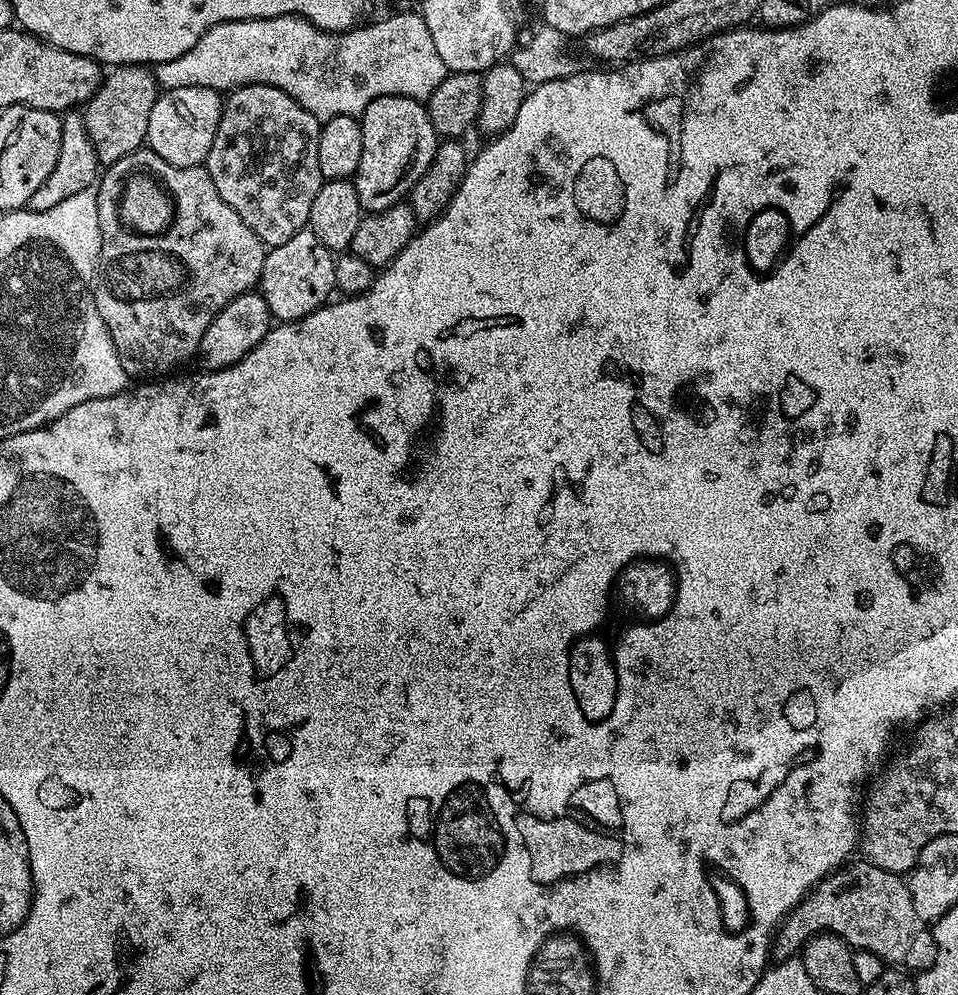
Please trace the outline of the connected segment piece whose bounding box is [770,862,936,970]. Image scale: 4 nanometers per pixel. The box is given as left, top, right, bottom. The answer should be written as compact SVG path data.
M867 862L845 863L831 871L780 921L770 944L773 961L793 959L804 943L822 932L841 936L854 950L870 950L888 966L923 970L936 961L932 928L918 918L905 877Z

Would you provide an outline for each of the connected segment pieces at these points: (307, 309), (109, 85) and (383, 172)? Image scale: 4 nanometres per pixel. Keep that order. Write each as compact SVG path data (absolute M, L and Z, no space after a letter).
M305 230L294 234L294 238L290 238L290 242L282 242L282 246L271 249L265 255L258 291L264 297L269 312L277 321L300 320L321 307L329 299L329 297L327 298L328 295L333 295L336 286L335 269L336 260L333 253L329 252L326 246L322 246L322 242L318 242L318 238L314 233Z
M122 64L100 81L100 89L83 105L84 129L96 151L97 161L107 166L118 162L126 154L145 147L150 126L150 110L158 95L158 85L153 73L138 64Z
M405 96L374 98L359 117L362 130L362 162L354 177L356 194L365 213L385 212L401 203L426 174L436 153L438 137L427 107Z

